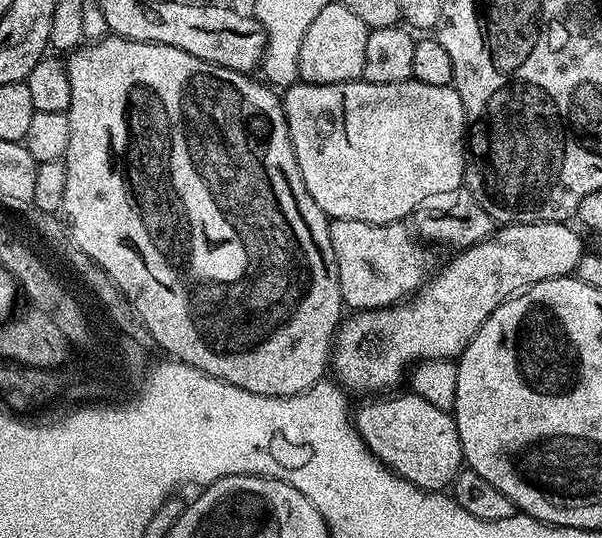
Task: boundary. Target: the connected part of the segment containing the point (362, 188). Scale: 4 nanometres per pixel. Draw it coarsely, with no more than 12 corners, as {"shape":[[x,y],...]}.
{"shape":[[452,85],[283,90],[329,219],[400,223],[464,185]]}

